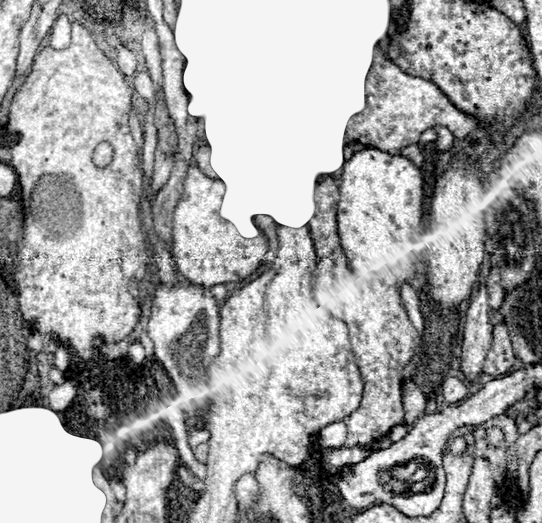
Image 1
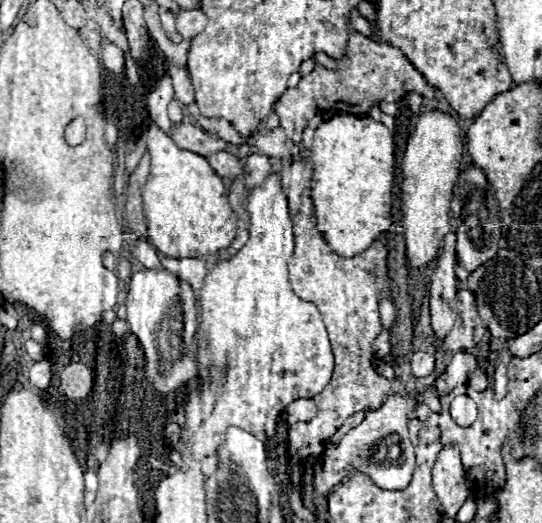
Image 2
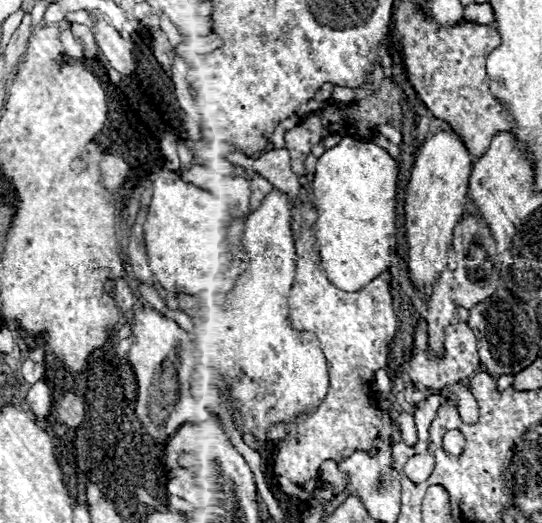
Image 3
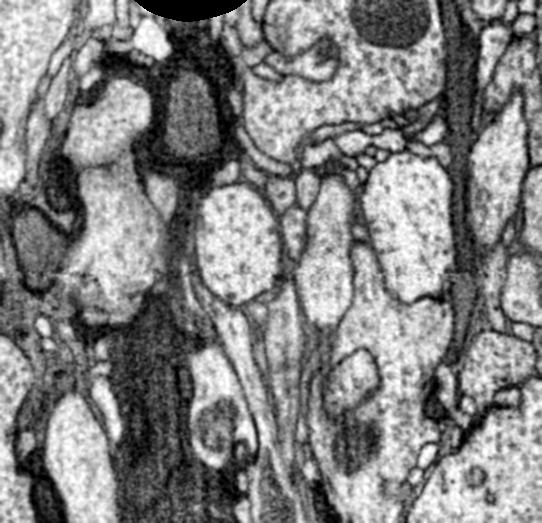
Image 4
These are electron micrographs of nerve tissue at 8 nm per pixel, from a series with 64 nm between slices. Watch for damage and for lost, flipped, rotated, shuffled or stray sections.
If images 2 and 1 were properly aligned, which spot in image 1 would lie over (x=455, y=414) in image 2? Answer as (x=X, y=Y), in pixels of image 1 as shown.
(x=486, y=438)

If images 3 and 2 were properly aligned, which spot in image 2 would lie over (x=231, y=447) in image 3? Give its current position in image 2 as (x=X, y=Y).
(x=240, y=422)

